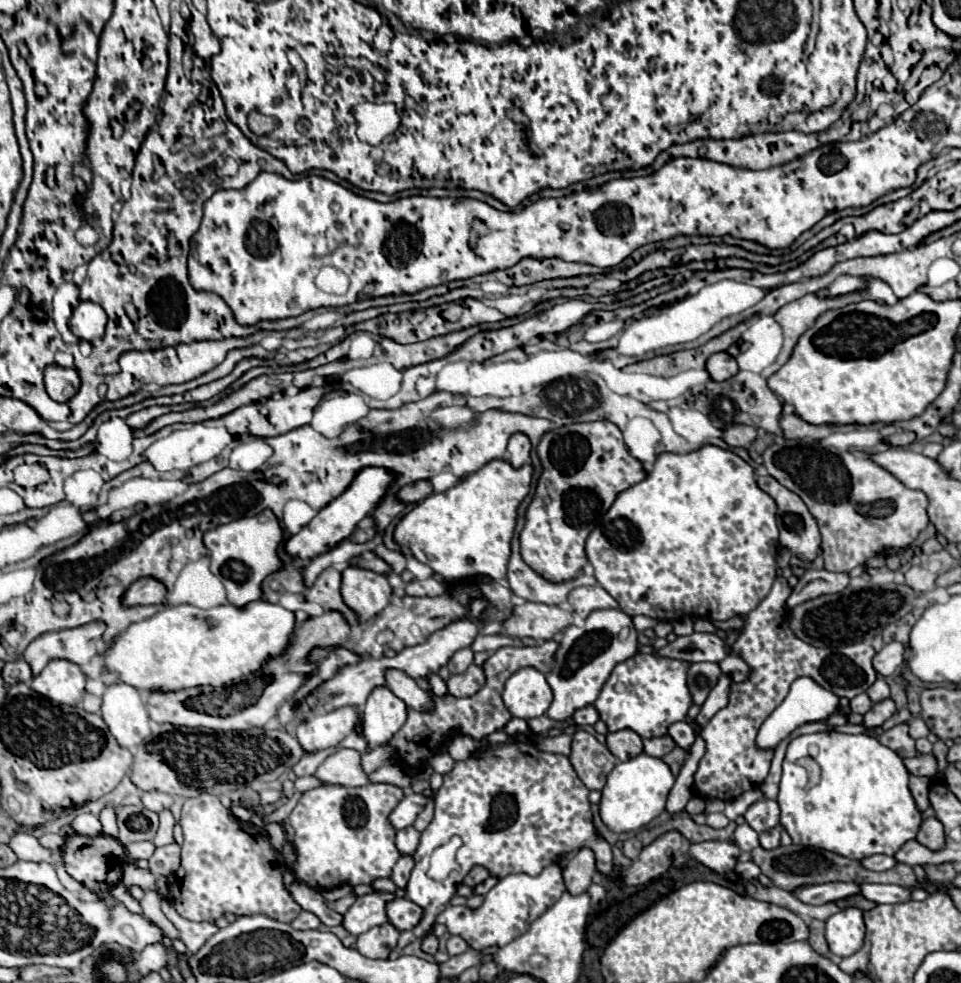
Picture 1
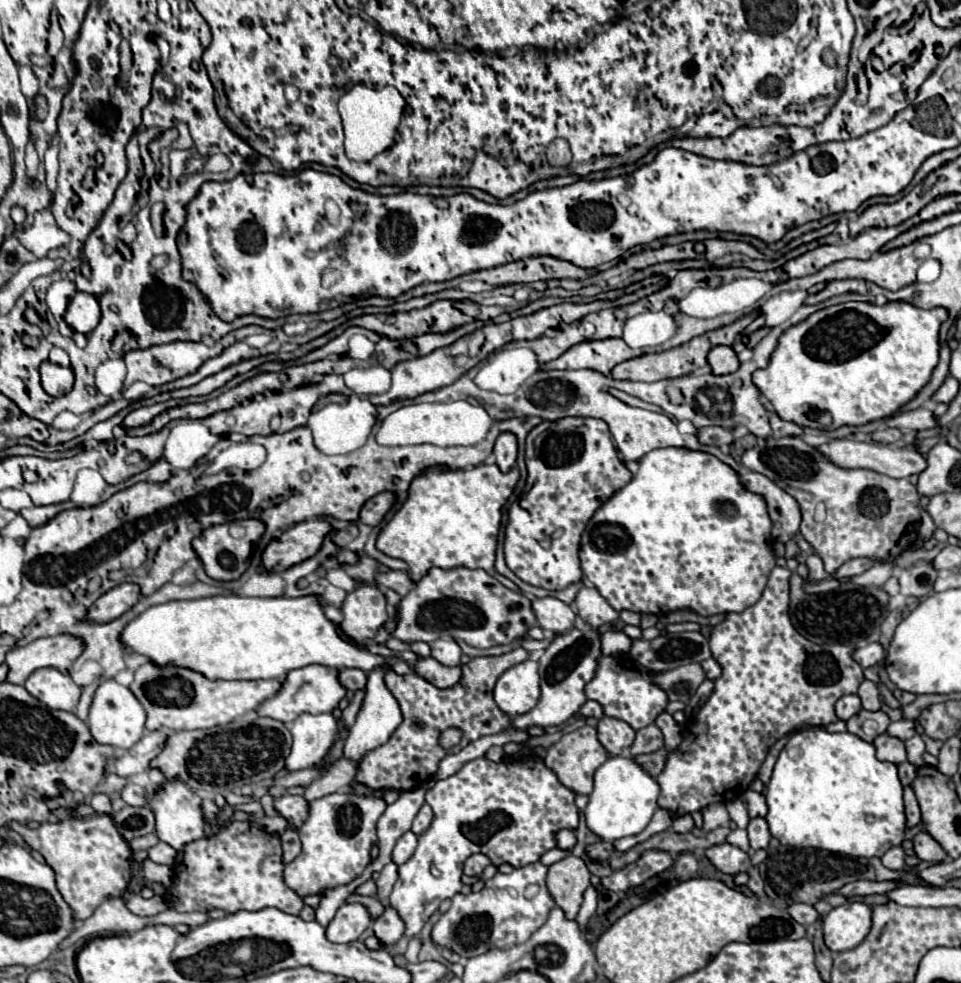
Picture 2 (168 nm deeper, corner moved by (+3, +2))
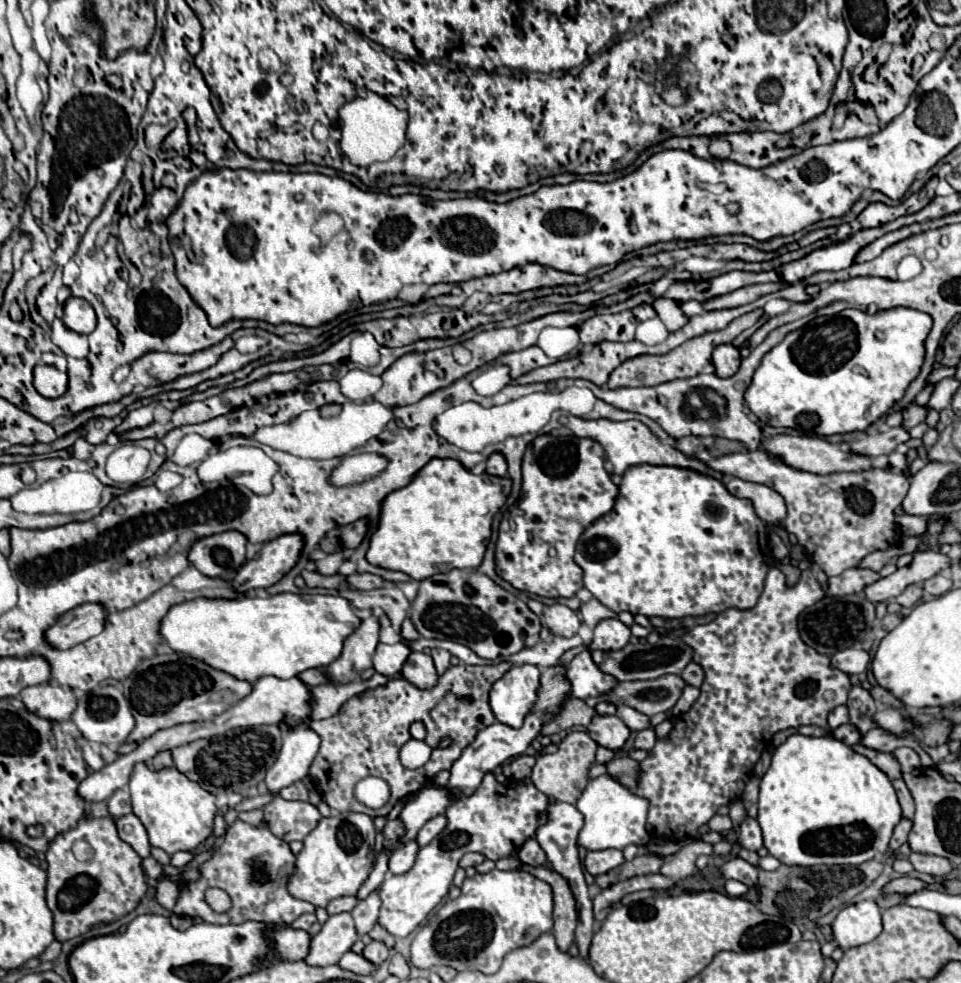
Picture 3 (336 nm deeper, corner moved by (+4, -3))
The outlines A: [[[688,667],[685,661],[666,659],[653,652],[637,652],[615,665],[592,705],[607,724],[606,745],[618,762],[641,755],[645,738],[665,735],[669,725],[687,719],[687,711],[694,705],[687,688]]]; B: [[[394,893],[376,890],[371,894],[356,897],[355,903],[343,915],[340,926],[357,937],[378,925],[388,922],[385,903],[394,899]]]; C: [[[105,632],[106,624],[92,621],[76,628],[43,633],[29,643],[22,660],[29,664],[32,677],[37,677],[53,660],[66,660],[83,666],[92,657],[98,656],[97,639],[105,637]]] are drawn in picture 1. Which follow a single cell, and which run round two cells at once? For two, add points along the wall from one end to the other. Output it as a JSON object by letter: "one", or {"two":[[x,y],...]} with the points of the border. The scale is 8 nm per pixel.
{"A":{"two":[[608,732],[620,728],[630,728],[642,740]]},"B":"one","C":"one"}

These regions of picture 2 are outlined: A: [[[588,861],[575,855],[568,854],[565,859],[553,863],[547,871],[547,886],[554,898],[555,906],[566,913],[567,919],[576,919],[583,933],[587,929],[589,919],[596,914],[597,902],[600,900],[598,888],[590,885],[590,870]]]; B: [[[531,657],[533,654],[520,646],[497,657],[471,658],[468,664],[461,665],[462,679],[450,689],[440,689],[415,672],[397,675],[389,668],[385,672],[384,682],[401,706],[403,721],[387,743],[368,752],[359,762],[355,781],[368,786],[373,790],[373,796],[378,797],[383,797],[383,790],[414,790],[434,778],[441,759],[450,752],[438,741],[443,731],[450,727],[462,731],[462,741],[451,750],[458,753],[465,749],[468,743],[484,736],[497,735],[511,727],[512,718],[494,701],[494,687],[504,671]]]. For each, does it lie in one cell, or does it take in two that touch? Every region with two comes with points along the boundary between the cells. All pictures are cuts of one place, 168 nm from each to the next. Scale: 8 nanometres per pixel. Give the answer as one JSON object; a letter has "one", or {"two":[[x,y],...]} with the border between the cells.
{"A":{"two":[[590,885],[583,891],[582,900],[575,918]]},"B":"one"}

